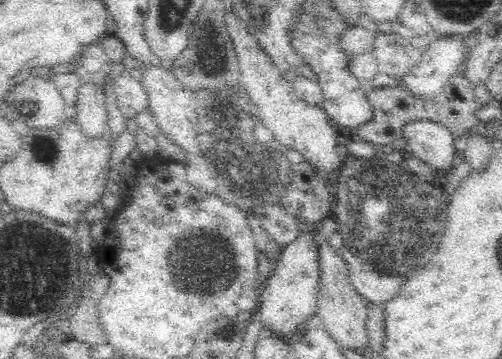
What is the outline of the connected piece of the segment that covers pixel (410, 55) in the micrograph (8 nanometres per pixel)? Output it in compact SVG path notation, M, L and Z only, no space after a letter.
M377 31L371 53L376 58L379 73L397 77L415 66L423 52L413 48L395 32Z

